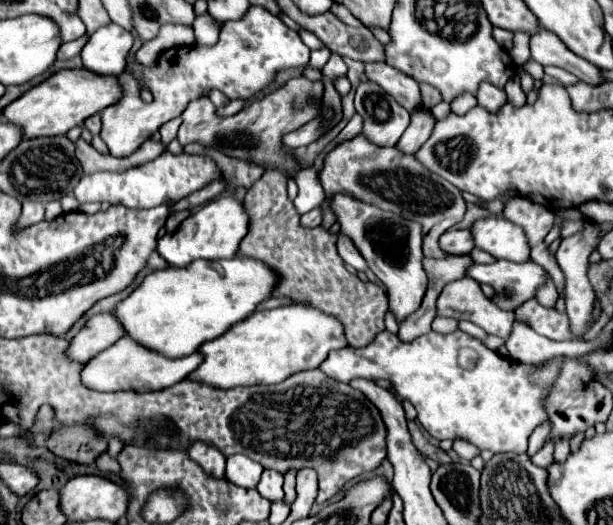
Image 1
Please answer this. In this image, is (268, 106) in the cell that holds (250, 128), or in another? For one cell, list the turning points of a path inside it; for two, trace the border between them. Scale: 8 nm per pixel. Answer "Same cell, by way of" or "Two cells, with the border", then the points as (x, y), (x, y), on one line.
Same cell, by way of (255, 128)

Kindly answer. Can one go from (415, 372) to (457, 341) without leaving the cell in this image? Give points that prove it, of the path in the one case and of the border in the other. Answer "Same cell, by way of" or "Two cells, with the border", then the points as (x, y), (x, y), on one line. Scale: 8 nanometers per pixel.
Same cell, by way of (440, 361)

